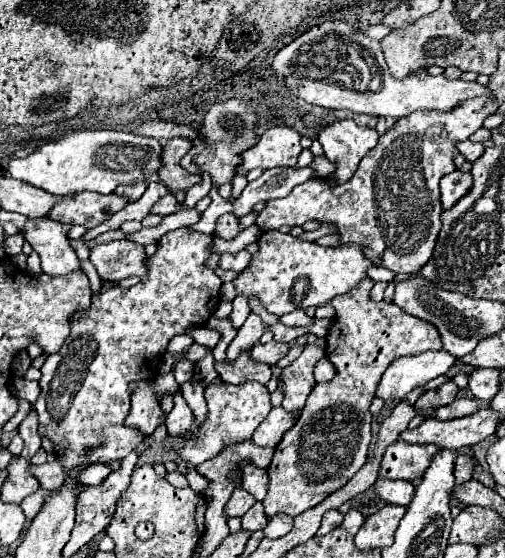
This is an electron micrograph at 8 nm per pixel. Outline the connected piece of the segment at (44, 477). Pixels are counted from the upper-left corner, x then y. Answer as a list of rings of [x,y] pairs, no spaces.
[[[50,458],[48,462],[44,462],[40,466],[30,466],[30,470],[40,480],[42,488],[46,488],[46,490],[56,490],[56,488],[64,486],[64,482],[68,478],[64,474],[70,472],[68,468],[64,470],[64,466],[58,462],[58,458]]]

